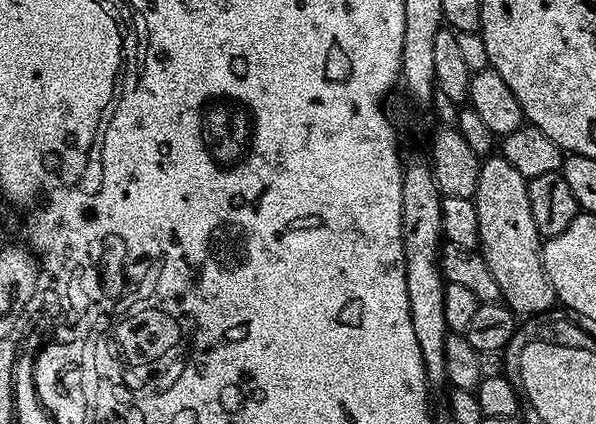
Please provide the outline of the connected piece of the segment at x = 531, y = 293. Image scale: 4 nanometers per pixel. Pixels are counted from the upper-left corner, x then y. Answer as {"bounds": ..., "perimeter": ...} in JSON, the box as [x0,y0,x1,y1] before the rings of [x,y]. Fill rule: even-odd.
{"bounds":[474,155,558,313],"perimeter":[[[489,155],[480,162],[478,187],[474,198],[478,211],[480,232],[479,252],[490,267],[490,275],[498,279],[503,304],[513,313],[544,313],[558,298],[554,287],[544,274],[542,260],[542,238],[538,227],[534,227],[534,215],[530,215],[528,182],[506,159]]]}

